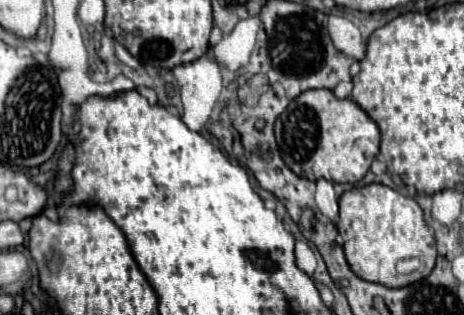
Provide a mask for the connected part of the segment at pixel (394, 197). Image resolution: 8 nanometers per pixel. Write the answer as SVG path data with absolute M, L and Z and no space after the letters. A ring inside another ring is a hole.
M369 184L345 192L339 200L341 222L337 225L339 234L345 240L343 250L349 268L363 280L383 284L387 288L403 288L419 282L431 274L437 260L435 238L423 220L419 204L383 184ZM405 258L417 258L421 266L411 274L399 274L397 262Z

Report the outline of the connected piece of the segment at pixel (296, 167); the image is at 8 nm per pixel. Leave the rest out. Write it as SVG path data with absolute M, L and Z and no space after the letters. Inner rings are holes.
M307 90L289 102L287 110L275 122L275 136L281 150L283 162L307 180L329 180L329 182L359 182L367 172L375 156L379 154L379 128L377 124L349 98L339 100L331 90Z

